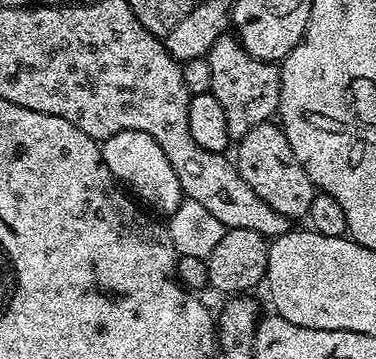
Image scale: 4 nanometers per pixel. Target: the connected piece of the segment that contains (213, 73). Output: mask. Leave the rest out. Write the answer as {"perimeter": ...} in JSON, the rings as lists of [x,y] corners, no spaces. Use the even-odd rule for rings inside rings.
{"perimeter":[[[233,33],[222,34],[220,40],[212,44],[204,65],[210,69],[209,93],[220,100],[220,108],[224,108],[224,116],[228,116],[228,136],[232,140],[242,139],[252,128],[271,121],[278,114],[281,69],[273,62],[262,62],[249,54]]]}

